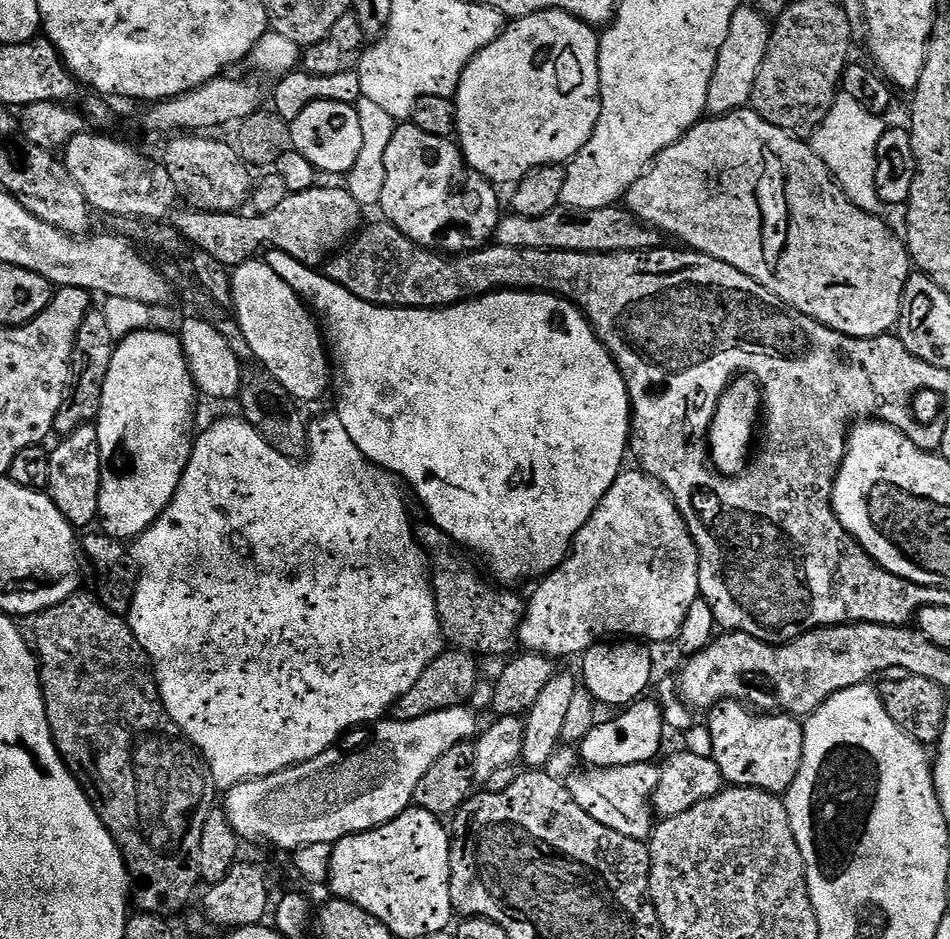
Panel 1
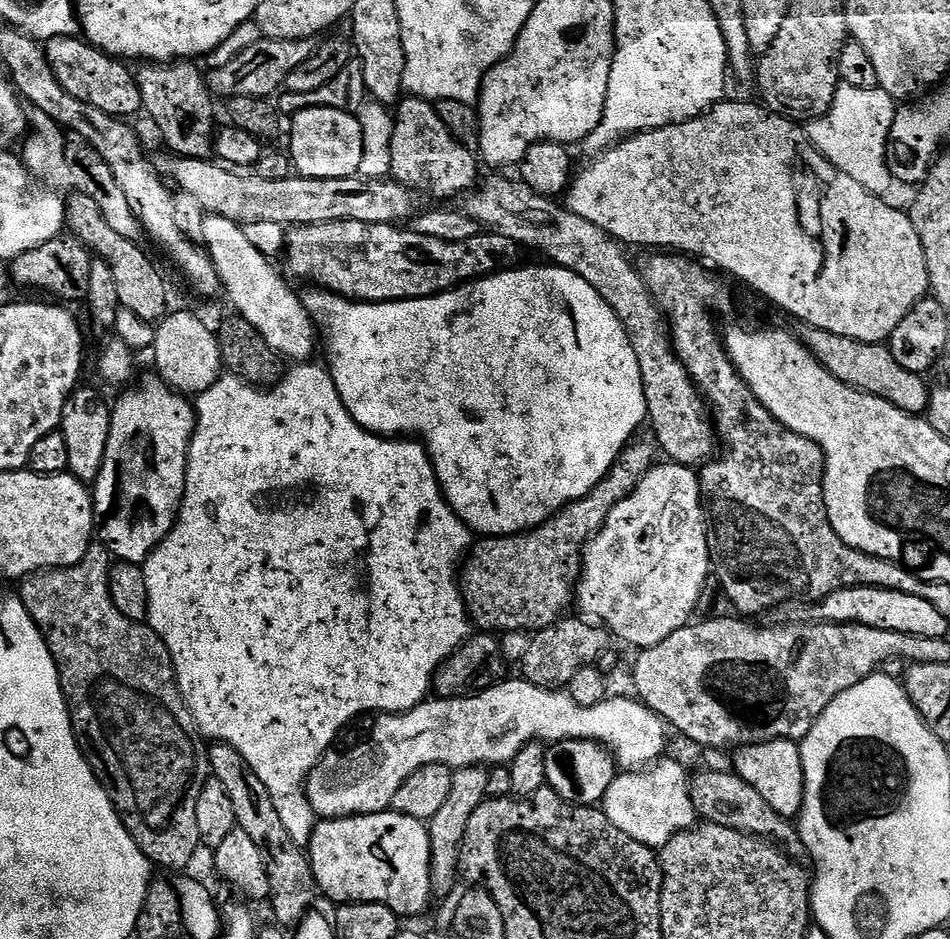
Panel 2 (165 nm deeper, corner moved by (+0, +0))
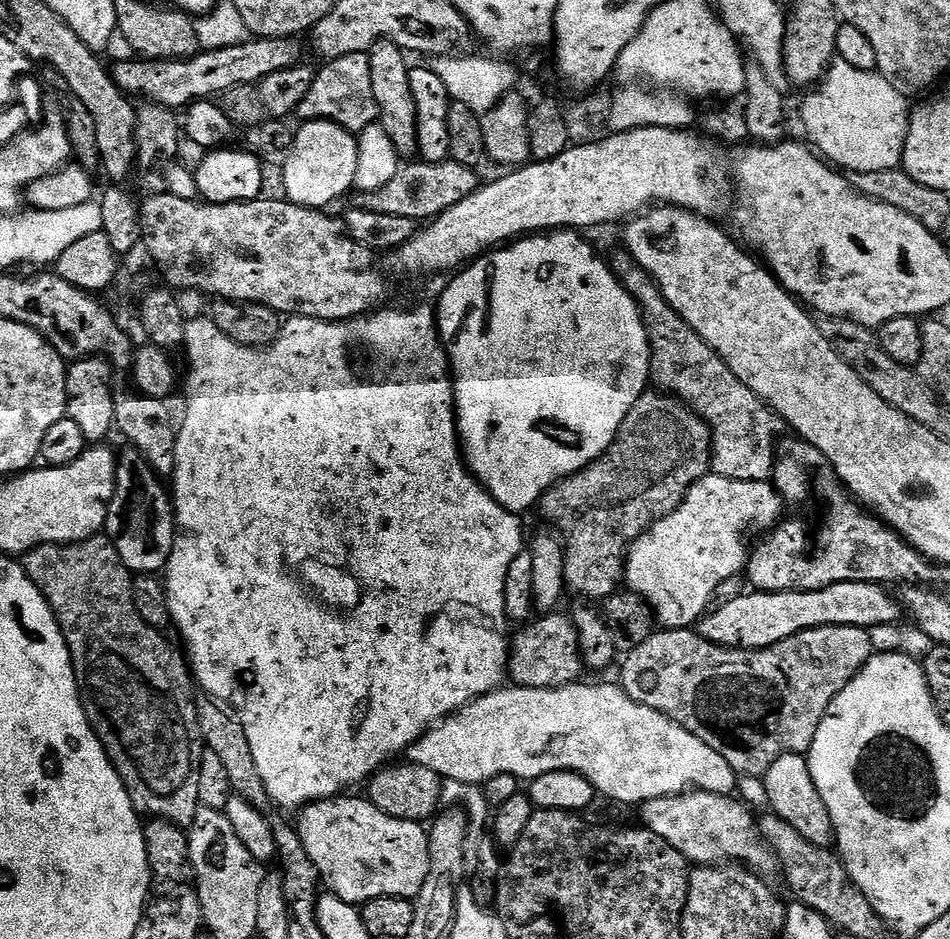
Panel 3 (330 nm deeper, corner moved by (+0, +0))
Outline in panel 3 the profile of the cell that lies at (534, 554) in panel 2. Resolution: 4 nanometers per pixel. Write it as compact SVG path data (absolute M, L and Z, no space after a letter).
M659 390L644 391L630 414L626 414L614 443L590 466L567 476L544 493L538 505L539 511L544 511L545 518L557 529L552 528L566 541L567 591L577 592L588 602L603 602L617 592L624 584L624 564L632 544L656 520L669 516L696 481L709 475L711 467L712 431L707 422L675 396Z

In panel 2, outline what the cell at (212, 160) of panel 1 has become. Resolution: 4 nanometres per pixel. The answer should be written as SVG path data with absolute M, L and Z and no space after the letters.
M148 62L141 72L135 73L136 85L140 87L140 103L143 111L156 119L156 128L164 139L169 153L185 160L206 160L214 152L214 129L212 130L213 93L208 87L205 73L199 72L192 62Z

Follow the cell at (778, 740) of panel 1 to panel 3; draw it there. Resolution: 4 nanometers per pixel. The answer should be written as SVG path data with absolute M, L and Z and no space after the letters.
M791 752L782 754L770 770L762 778L764 792L768 795L768 804L775 815L781 816L806 842L814 842L814 846L831 849L836 839L836 832L830 822L830 810L826 810L826 802L818 794L818 786L814 786L814 778L810 774L807 755Z

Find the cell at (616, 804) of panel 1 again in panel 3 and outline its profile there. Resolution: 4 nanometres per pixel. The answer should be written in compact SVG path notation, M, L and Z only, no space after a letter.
M682 792L679 796L663 796L648 800L639 809L643 827L650 829L658 838L670 842L674 850L681 852L686 859L696 866L719 866L729 862L735 862L756 873L757 876L772 882L775 876L779 877L782 865L776 859L776 855L770 850L770 846L760 833L760 825L757 817L752 817L748 808L743 808L732 796L719 796L713 792Z

